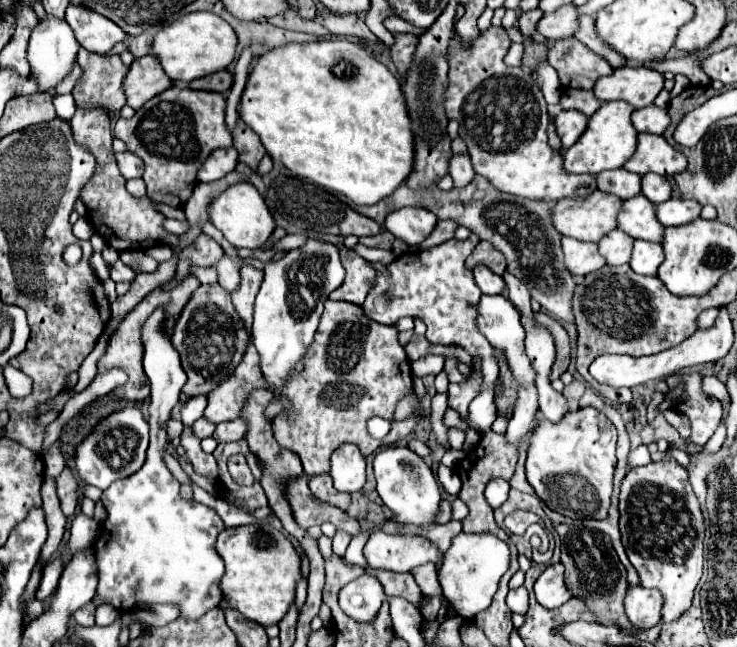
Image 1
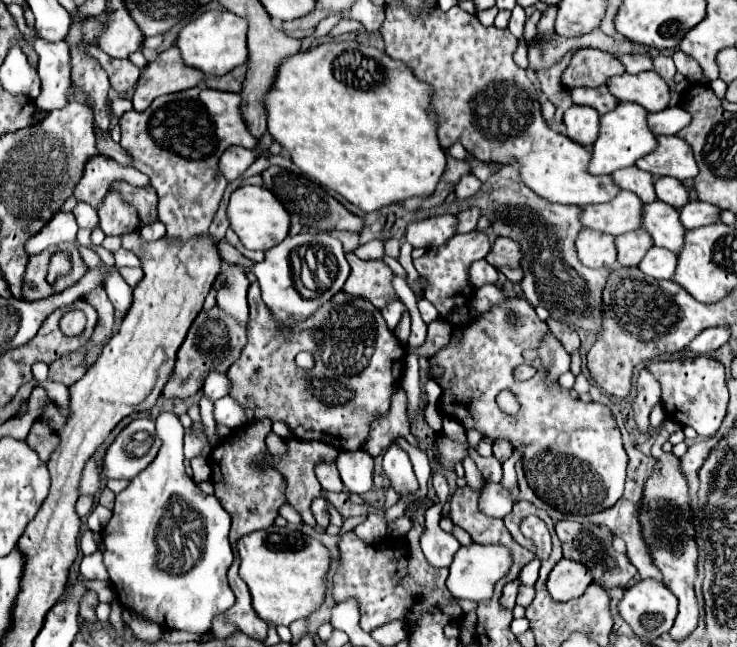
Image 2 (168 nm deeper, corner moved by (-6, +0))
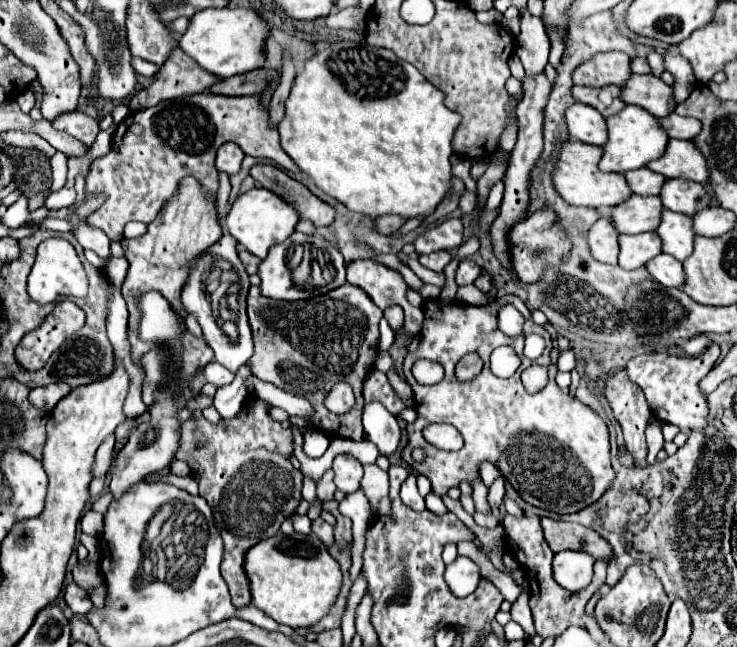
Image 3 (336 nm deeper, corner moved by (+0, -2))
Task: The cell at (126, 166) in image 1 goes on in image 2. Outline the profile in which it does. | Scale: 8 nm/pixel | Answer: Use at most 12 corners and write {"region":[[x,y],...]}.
{"region":[[96,133],[96,149],[130,165],[130,155],[112,141],[110,133]]}

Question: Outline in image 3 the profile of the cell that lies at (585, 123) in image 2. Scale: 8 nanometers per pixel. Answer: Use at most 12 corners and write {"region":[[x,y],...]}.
{"region":[[594,107],[566,109],[570,139],[604,145],[606,121]]}

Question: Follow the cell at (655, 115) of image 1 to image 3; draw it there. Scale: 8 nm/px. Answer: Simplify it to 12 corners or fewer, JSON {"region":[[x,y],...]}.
{"region":[[670,113],[660,127],[674,139],[692,139],[700,121]]}

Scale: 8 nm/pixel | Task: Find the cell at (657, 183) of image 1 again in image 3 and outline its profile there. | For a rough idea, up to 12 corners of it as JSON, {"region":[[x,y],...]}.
{"region":[[666,179],[660,199],[684,215],[714,203],[704,185]]}

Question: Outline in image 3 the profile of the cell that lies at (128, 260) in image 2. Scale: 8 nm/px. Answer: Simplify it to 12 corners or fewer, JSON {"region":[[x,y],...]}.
{"region":[[84,223],[72,233],[84,249],[108,261],[110,239]]}

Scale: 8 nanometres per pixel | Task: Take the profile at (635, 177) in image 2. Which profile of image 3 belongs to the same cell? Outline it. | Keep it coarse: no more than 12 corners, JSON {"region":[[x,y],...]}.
{"region":[[648,169],[626,171],[636,195],[658,195],[662,175]]}

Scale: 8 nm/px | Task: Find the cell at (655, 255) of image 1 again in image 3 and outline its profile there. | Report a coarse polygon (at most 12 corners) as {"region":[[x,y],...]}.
{"region":[[666,253],[646,263],[650,277],[664,287],[684,285],[682,263]]}

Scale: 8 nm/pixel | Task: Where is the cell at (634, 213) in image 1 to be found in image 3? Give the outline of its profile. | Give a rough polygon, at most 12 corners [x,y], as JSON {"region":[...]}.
{"region":[[662,209],[662,251],[684,261],[692,253],[692,219]]}

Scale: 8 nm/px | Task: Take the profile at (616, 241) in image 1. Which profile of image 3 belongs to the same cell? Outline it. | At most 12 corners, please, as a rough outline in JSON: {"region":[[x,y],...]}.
{"region":[[656,233],[620,235],[618,265],[644,267],[660,253]]}

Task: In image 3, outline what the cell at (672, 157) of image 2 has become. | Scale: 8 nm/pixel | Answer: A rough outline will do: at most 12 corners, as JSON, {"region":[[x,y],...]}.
{"region":[[668,139],[646,167],[668,179],[708,181],[704,157],[690,141]]}

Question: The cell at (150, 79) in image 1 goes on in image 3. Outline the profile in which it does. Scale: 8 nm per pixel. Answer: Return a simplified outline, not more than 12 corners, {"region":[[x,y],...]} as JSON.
{"region":[[174,47],[150,81],[130,97],[130,111],[162,99],[202,93],[216,75],[200,71]]}

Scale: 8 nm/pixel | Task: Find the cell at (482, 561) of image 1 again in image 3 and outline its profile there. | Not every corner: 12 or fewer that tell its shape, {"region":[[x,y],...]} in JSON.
{"region":[[468,557],[446,565],[444,579],[456,597],[480,583],[480,569]]}

